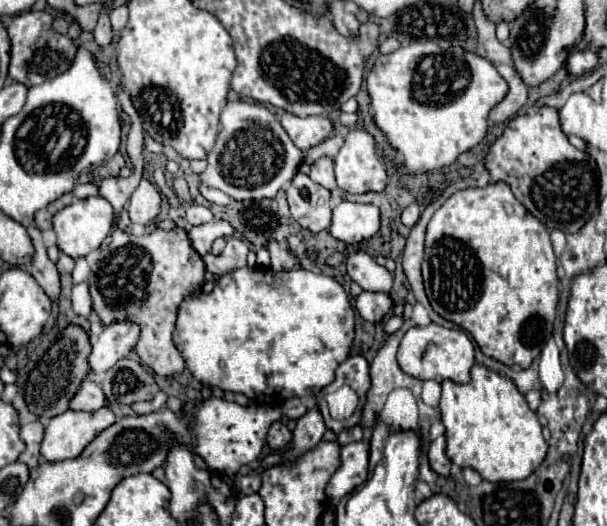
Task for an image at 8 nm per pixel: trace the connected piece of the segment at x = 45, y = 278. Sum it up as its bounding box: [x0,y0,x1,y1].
[28,225,60,303]

